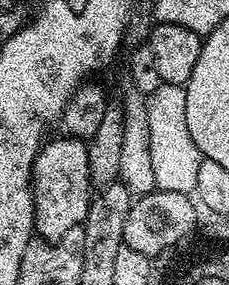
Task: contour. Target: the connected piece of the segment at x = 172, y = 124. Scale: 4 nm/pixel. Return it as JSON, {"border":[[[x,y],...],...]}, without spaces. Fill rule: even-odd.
{"border":[[[160,83],[157,91],[148,95],[145,103],[148,116],[149,156],[156,189],[183,194],[194,190],[197,170],[203,157],[189,135],[189,126],[185,122],[185,88]]]}

